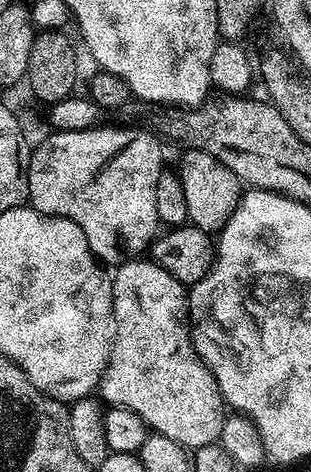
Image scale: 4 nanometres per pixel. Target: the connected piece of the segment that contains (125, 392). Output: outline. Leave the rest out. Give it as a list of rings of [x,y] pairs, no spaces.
[[[152,260],[123,262],[111,274],[113,280],[113,315],[117,331],[113,351],[101,377],[99,394],[109,406],[122,406],[138,414],[155,434],[167,436],[186,448],[206,446],[221,437],[221,426],[227,417],[215,376],[193,346],[186,318],[189,312],[187,288],[171,272],[159,268]]]

